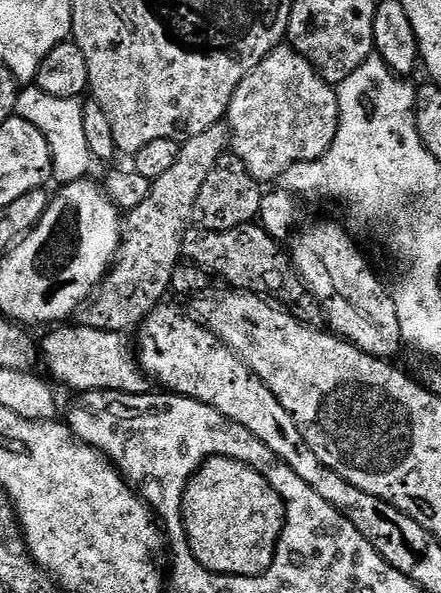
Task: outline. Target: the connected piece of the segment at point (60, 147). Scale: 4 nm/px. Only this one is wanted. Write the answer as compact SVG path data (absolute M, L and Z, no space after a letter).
M35 85L24 88L17 96L16 118L31 121L35 129L47 137L47 145L53 154L53 179L61 183L77 183L95 163L91 149L87 145L86 130L83 127L84 109L81 99L51 97Z

